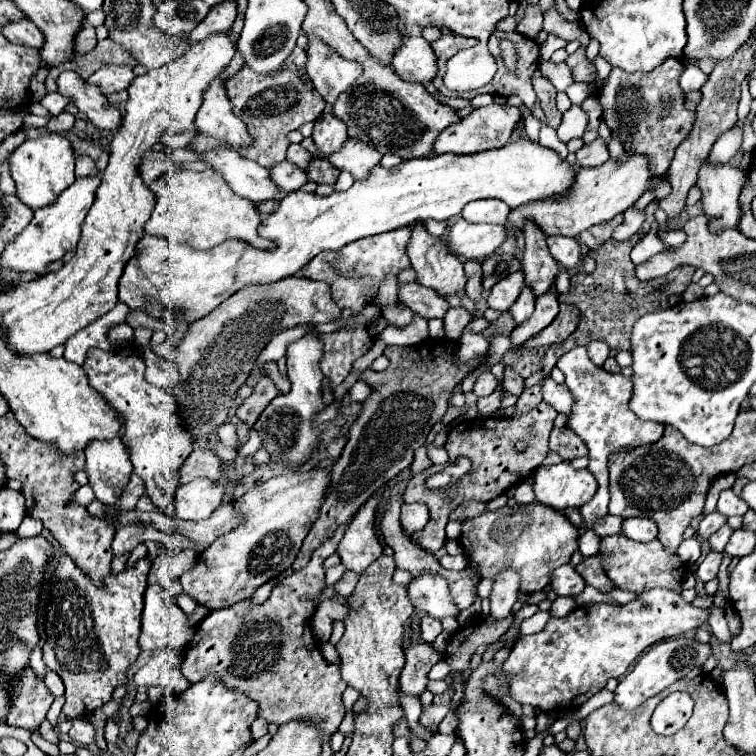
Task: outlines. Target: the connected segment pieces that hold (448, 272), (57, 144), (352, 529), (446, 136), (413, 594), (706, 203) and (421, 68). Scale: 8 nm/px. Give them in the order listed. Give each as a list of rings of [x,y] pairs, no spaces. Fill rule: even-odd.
[[[417,222],[413,226],[413,236],[409,240],[407,246],[407,256],[411,260],[411,268],[417,272],[417,282],[433,288],[435,292],[439,292],[441,296],[453,296],[453,294],[461,294],[467,282],[467,274],[463,270],[463,264],[459,262],[457,256],[453,256],[451,252],[447,252],[447,246],[443,246],[443,238],[431,236],[423,222]]]
[[[41,134],[39,138],[27,138],[19,148],[15,148],[9,156],[9,174],[17,184],[17,196],[29,208],[49,206],[55,198],[75,182],[73,174],[75,152],[71,142],[61,134]]]
[[[381,494],[371,496],[355,514],[353,522],[345,530],[343,540],[339,542],[339,556],[341,564],[347,570],[353,570],[357,574],[363,574],[381,554],[383,546],[377,540],[373,522],[375,522],[375,510],[381,502]]]
[[[491,104],[485,108],[477,108],[473,110],[469,116],[465,116],[459,124],[449,126],[447,130],[443,130],[443,134],[439,134],[437,142],[435,142],[435,154],[475,154],[475,152],[483,152],[483,150],[493,150],[493,148],[501,148],[503,144],[507,144],[511,140],[511,134],[515,130],[515,126],[521,120],[521,112],[517,106],[509,106],[509,104]]]
[[[419,574],[407,586],[407,594],[417,612],[427,612],[433,618],[457,616],[457,608],[441,574]]]
[[[709,158],[699,168],[697,186],[703,192],[703,210],[711,218],[711,230],[719,232],[723,228],[735,228],[741,216],[739,192],[745,184],[745,172],[733,168],[731,164],[719,166],[719,162],[709,162]]]
[[[405,38],[391,60],[391,66],[405,82],[431,82],[437,74],[435,54],[425,38]]]

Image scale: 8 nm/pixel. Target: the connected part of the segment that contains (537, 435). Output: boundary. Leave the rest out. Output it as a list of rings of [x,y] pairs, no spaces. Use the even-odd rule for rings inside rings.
[[[541,402],[535,406],[529,414],[521,418],[489,418],[487,422],[479,422],[477,418],[473,420],[461,420],[449,430],[449,440],[445,444],[449,460],[444,465],[433,465],[429,470],[425,470],[419,476],[413,476],[405,488],[405,502],[423,502],[429,506],[431,518],[423,530],[411,535],[412,540],[429,552],[437,552],[441,546],[445,546],[447,536],[445,536],[445,524],[449,520],[449,514],[463,502],[467,500],[477,500],[477,502],[489,502],[491,498],[503,494],[507,488],[521,484],[535,472],[543,458],[549,452],[549,434],[553,428],[553,420],[557,418],[557,410],[549,406],[547,402]],[[523,440],[527,442],[523,452],[515,450],[515,442]],[[460,456],[467,456],[471,460],[471,470],[457,480],[455,484],[431,490],[425,486],[427,472],[435,474],[454,462]]]

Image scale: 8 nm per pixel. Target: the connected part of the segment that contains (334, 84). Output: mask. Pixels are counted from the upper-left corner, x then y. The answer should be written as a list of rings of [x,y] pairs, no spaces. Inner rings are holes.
[[[307,36],[307,76],[311,78],[315,90],[323,96],[327,104],[335,104],[341,92],[351,88],[362,73],[360,64],[341,58],[335,50],[325,46],[319,38]]]

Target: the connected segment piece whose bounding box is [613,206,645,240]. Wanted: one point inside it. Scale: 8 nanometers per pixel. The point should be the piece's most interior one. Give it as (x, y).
(634, 218)

